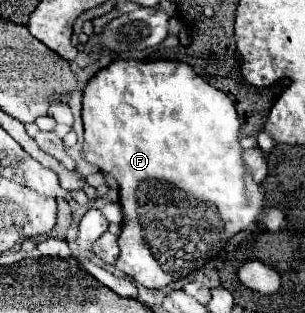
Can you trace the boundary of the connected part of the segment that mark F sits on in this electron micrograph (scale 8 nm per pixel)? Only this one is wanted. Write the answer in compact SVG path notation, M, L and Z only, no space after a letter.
M115 61L109 67L101 69L85 87L83 93L83 125L85 125L85 143L83 143L83 159L89 161L91 165L97 165L101 171L109 171L115 175L119 183L119 201L123 209L123 229L119 235L119 247L121 255L119 261L115 261L115 267L135 279L139 285L147 289L163 289L169 283L187 277L189 273L205 267L207 261L211 261L227 243L233 235L239 231L245 231L249 225L257 223L259 213L265 207L265 189L253 181L253 175L247 171L247 165L243 161L243 147L241 147L241 121L235 111L233 101L213 85L205 83L187 63L179 61Z

